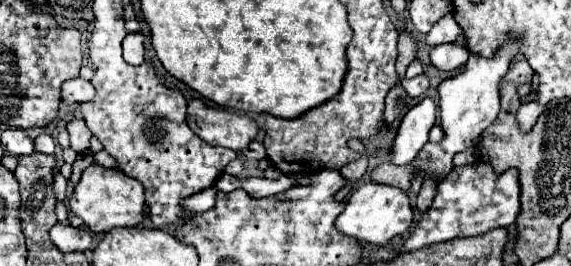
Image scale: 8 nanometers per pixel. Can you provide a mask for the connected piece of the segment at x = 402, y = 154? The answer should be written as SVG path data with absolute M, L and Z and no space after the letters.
M424 98L420 104L408 110L404 116L394 148L392 148L392 162L394 164L410 164L422 146L428 142L428 132L436 122L436 104L432 98Z

